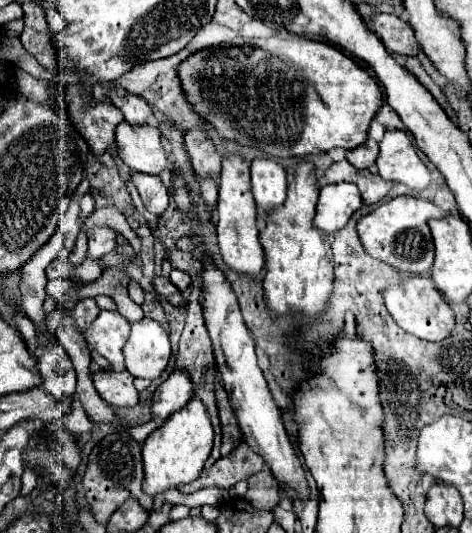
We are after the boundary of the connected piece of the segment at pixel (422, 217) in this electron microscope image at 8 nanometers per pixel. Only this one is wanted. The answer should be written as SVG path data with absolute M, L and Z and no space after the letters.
M395 197L377 209L373 209L369 215L361 217L357 223L357 231L361 237L361 243L369 255L375 259L381 259L395 267L401 273L409 275L425 275L429 273L433 265L433 237L429 229L429 219L445 217L447 213L433 205L431 201L419 199L419 197Z

